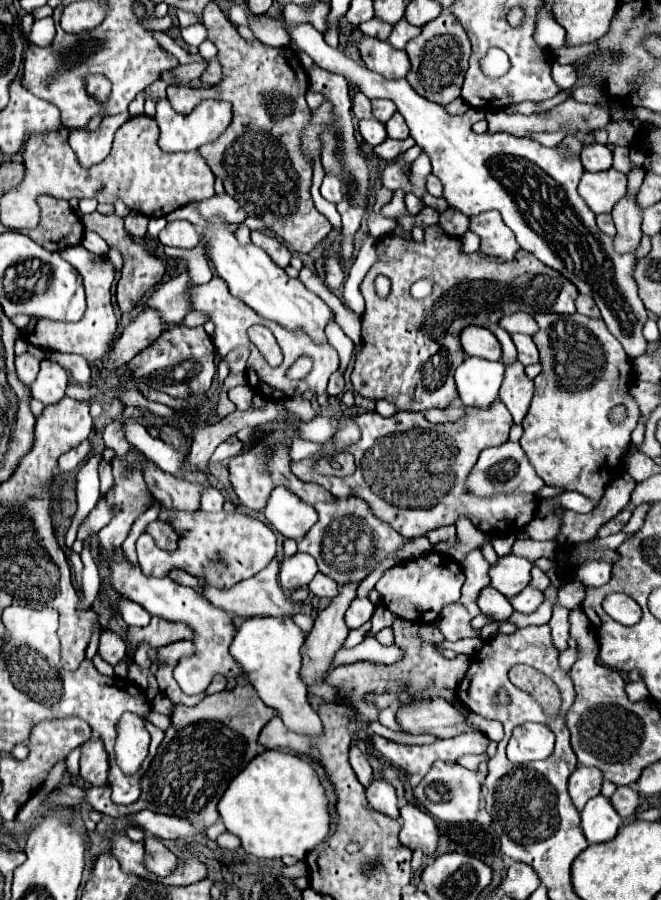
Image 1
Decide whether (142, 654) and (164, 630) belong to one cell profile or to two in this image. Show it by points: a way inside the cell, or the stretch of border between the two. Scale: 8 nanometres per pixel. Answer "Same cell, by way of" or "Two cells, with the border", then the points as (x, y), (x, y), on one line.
Two cells, with the border (133, 649), (136, 649), (139, 646), (139, 643), (142, 643), (143, 641), (150, 643), (152, 646), (154, 646), (155, 649)

